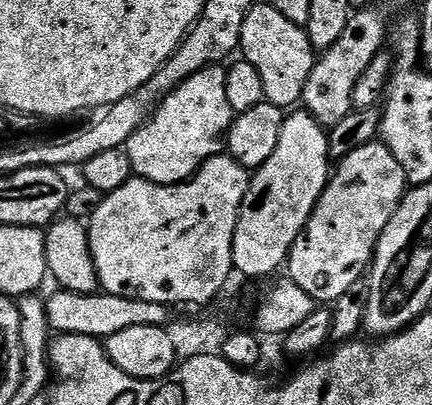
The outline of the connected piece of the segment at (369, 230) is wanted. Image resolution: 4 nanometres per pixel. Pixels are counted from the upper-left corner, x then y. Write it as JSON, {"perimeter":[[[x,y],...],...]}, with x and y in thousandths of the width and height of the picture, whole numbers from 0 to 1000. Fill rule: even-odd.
{"perimeter":[[[866,348],[822,368],[803,390],[787,395],[769,425],[752,472],[738,486],[711,556],[692,575],[683,605],[664,642],[664,679],[701,723],[711,723],[736,751],[771,753],[780,738],[803,726],[824,699],[838,696],[852,672],[854,652],[863,647],[863,620],[873,612],[887,565],[917,526],[928,494],[938,489],[942,454],[933,407],[914,398],[914,378],[896,368],[896,358]]]}

